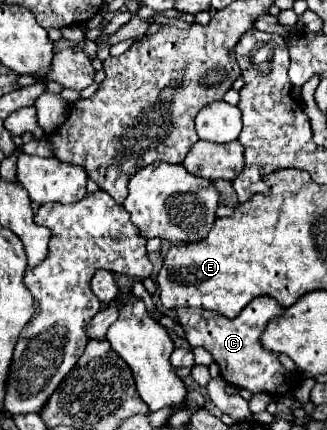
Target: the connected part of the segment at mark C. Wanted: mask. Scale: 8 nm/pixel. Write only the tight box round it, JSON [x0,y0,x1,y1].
[176,296,302,396]

